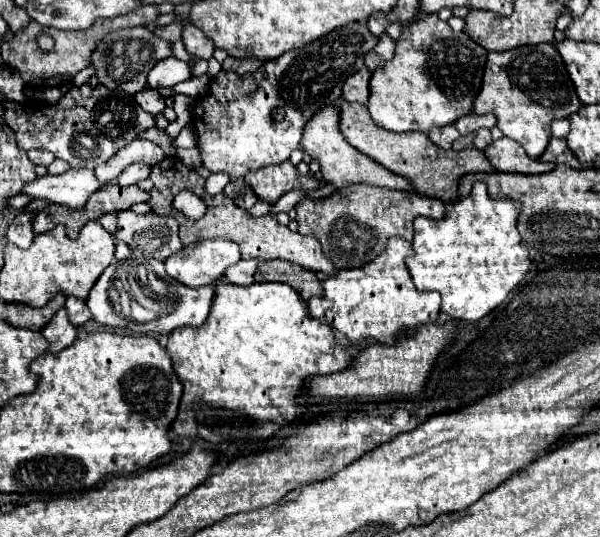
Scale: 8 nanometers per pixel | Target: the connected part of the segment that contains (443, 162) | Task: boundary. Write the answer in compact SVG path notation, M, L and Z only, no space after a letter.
M340 101L340 133L344 135L344 139L352 147L356 147L364 155L372 157L382 167L386 167L392 173L398 173L398 175L406 177L412 183L414 191L430 195L430 197L438 197L438 199L444 199L444 201L450 201L450 199L454 201L456 199L456 185L458 185L456 181L464 173L496 171L488 163L486 155L482 151L478 151L476 147L462 149L462 151L454 151L454 149L442 151L422 131L395 133L380 129L380 127L376 127L376 123L372 123L372 119L368 115L368 109L360 103Z

